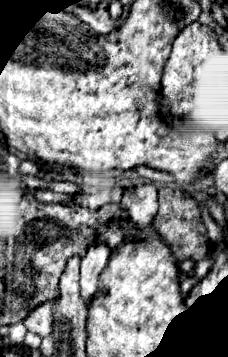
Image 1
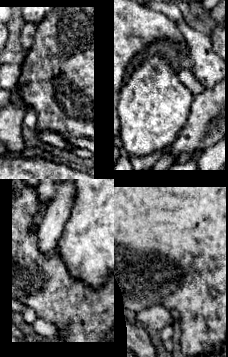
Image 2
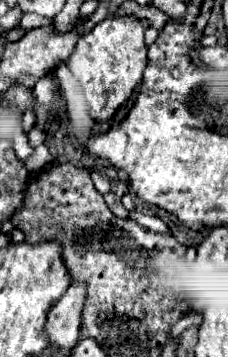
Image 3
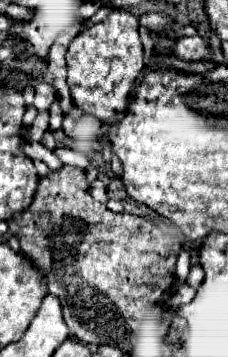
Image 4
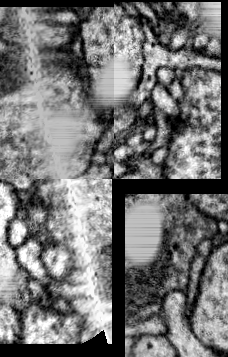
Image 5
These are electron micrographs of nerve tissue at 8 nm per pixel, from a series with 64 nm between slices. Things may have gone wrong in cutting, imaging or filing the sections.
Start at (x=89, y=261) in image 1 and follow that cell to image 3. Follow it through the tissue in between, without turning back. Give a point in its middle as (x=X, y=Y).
(x=63, y=324)

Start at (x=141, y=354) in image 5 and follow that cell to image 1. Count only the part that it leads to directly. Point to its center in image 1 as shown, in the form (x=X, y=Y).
(x=38, y=321)

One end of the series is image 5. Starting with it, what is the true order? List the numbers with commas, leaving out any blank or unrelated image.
5, 4, 3, 2, 1

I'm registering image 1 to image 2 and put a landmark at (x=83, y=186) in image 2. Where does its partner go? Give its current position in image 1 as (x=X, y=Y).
(x=96, y=336)

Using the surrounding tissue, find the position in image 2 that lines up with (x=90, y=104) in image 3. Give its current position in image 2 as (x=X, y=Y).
(x=166, y=59)

